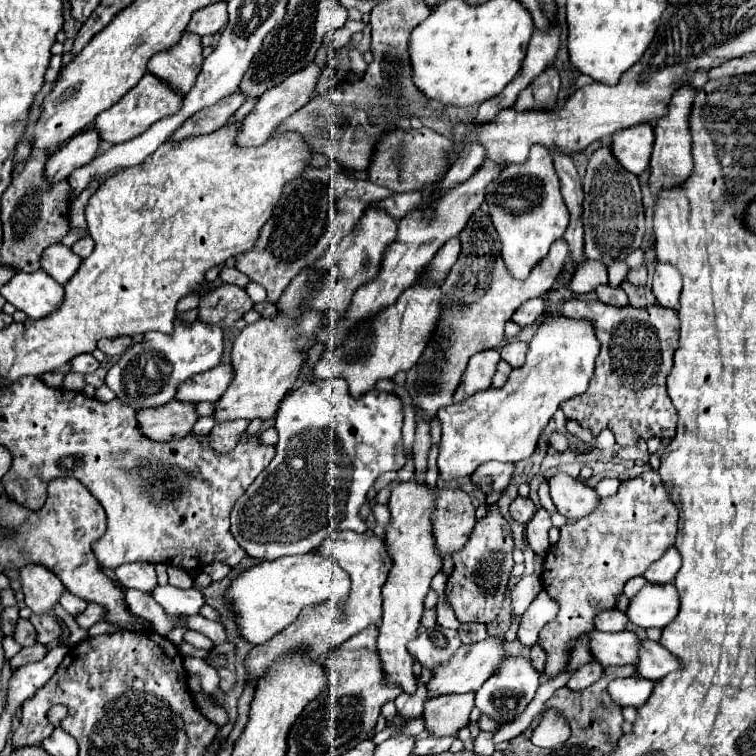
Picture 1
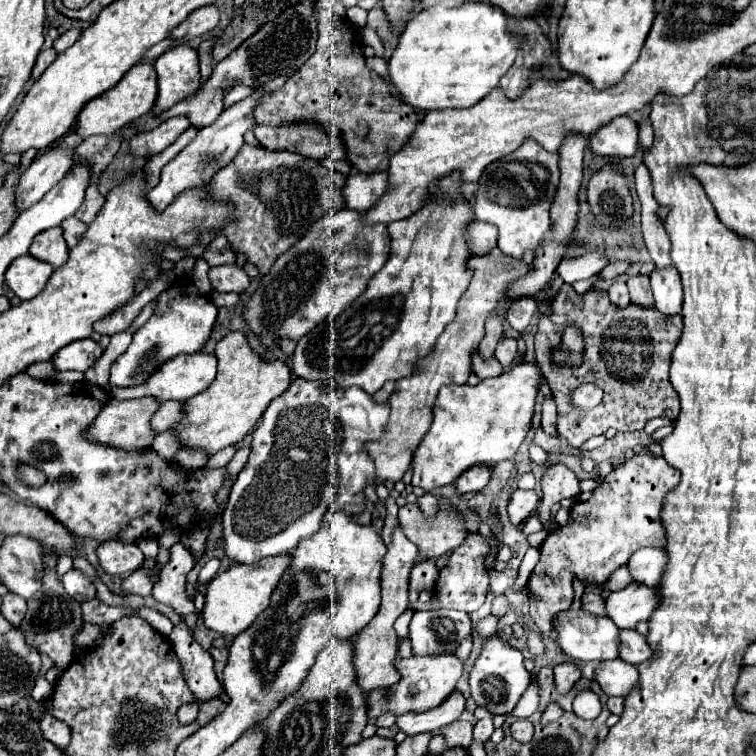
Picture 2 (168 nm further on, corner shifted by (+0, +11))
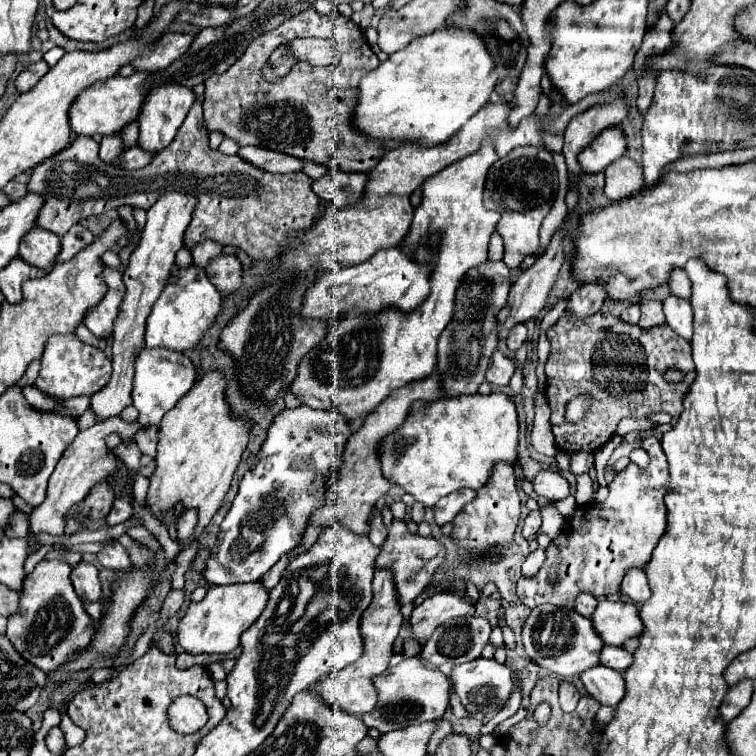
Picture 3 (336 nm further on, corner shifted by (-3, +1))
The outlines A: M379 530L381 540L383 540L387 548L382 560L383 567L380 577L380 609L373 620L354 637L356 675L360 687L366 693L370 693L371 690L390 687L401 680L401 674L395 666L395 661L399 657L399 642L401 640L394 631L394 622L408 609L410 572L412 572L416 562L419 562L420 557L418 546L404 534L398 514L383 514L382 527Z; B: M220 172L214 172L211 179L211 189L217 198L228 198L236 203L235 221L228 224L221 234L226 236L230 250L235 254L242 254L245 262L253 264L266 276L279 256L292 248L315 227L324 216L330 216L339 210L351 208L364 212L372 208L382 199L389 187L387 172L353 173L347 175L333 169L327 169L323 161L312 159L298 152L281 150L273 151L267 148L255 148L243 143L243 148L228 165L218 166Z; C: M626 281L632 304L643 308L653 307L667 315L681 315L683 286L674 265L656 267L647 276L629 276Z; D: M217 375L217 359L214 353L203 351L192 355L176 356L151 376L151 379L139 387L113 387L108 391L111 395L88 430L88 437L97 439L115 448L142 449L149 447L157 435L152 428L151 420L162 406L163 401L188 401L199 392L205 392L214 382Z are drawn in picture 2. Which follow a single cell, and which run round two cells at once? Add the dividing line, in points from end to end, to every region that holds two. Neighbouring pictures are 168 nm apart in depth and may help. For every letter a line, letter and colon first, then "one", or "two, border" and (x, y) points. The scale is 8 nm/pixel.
A: one
B: two, border (348, 175), (343, 186), (343, 196), (347, 207)
C: two, border (649, 275), (648, 278), (654, 300), (653, 307)
D: two, border (110, 397), (120, 400), (154, 395), (162, 401)

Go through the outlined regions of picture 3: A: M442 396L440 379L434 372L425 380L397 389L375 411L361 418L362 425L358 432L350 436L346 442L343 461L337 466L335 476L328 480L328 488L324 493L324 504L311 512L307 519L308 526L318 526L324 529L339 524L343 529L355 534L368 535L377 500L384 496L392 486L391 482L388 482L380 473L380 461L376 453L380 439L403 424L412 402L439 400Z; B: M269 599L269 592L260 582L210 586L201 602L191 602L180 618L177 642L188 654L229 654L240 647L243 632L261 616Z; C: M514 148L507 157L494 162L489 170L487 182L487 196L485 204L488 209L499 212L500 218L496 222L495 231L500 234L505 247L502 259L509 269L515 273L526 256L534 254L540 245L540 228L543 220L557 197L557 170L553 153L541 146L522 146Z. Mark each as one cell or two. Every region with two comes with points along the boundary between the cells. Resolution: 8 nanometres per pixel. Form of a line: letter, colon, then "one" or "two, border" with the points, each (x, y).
A: one
B: one
C: one

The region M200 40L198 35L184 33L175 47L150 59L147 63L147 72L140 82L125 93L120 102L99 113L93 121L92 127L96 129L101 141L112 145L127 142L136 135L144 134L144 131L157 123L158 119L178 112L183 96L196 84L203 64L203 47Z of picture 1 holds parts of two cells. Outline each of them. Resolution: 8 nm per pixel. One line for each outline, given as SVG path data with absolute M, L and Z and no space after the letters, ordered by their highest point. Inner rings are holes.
M184 33L180 42L168 51L160 52L147 63L147 72L152 73L179 95L187 95L196 84L203 56L198 35Z
M146 72L140 82L132 87L131 91L125 93L120 102L98 114L92 127L96 129L101 141L112 145L124 143L128 139L135 138L136 135L144 134L144 131L148 130L152 124L157 123L158 119L178 112L182 101L183 96L168 87L167 82L163 82L152 73Z

